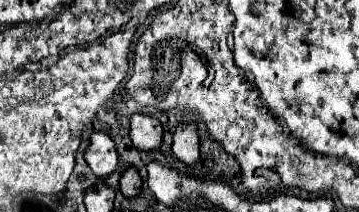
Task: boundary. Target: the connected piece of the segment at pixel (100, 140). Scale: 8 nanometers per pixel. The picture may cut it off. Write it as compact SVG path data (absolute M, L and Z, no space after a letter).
M93 131L89 135L89 147L85 149L85 161L97 177L105 177L117 169L117 151L109 135Z

